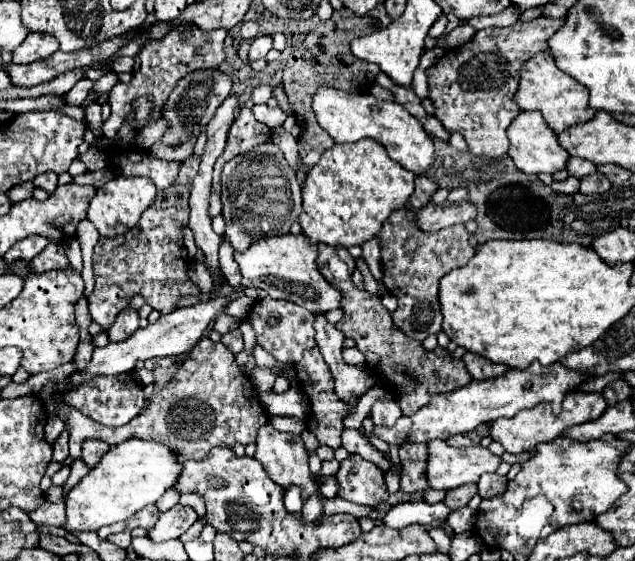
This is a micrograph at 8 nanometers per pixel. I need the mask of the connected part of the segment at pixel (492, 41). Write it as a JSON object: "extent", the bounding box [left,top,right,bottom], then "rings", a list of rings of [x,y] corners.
{"extent":[428,16,564,158],"rings":[[[538,16],[528,22],[516,22],[508,28],[482,28],[470,42],[448,50],[438,64],[428,68],[428,88],[436,106],[436,118],[448,132],[462,134],[472,154],[500,158],[508,152],[506,130],[522,112],[514,102],[520,84],[520,70],[530,56],[548,52],[548,38],[562,28],[564,22],[564,18]]]}

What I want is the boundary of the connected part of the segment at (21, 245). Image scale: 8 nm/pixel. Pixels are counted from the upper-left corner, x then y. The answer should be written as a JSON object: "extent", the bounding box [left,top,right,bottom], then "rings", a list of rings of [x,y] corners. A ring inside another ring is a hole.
{"extent":[4,236,48,264],"rings":[[[28,236],[28,238],[22,238],[18,240],[18,244],[14,244],[14,248],[10,248],[10,252],[6,252],[4,260],[10,264],[14,262],[16,258],[24,258],[24,260],[32,260],[38,252],[42,252],[48,244],[48,238],[46,236]]]}

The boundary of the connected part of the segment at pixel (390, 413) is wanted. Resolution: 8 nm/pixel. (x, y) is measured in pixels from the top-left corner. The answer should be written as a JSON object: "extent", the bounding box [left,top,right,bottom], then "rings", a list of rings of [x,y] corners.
{"extent":[372,402,402,428],"rings":[[[376,402],[372,406],[372,422],[374,422],[374,426],[392,428],[400,416],[402,416],[402,410],[400,410],[400,406],[396,402]]]}

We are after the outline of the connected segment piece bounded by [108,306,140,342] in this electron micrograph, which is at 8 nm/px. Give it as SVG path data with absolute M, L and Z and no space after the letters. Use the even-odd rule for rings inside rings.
M130 306L124 308L124 310L118 314L114 326L108 330L110 342L126 340L126 336L130 336L130 332L134 332L134 330L138 328L138 320L140 320L138 310L134 310L134 308L130 308Z

